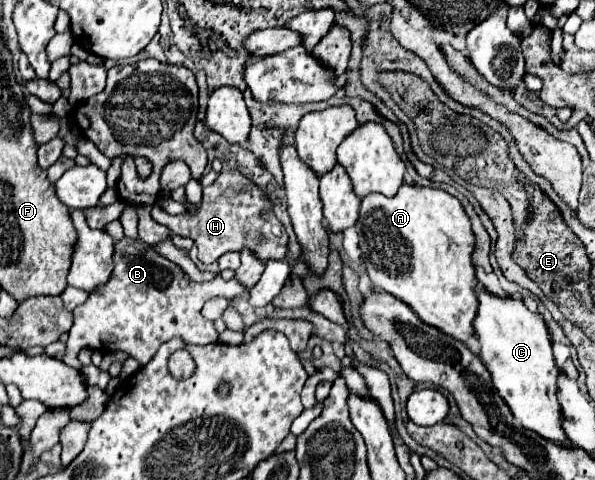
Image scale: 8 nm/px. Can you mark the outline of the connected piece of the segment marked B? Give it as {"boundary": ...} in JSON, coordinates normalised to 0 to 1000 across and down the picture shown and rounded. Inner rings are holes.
{"boundary":[[[208,492],[192,513],[192,563],[188,563],[182,588],[165,596],[148,617],[148,625],[124,646],[124,679],[118,683],[118,704],[111,713],[114,729],[111,729],[111,742],[104,754],[131,767],[134,725],[155,725],[171,738],[208,729],[242,763],[262,738],[269,717],[279,713],[282,704],[306,704],[316,717],[365,713],[368,694],[360,688],[360,675],[356,669],[339,663],[339,654],[336,654],[343,629],[356,617],[387,617],[390,621],[390,617],[407,617],[417,608],[420,604],[407,588],[400,588],[397,579],[376,583],[373,575],[363,575],[356,588],[326,588],[319,579],[313,583],[309,563],[299,550],[276,538],[272,529],[266,529],[252,508],[245,508],[235,496],[212,496]]]}

